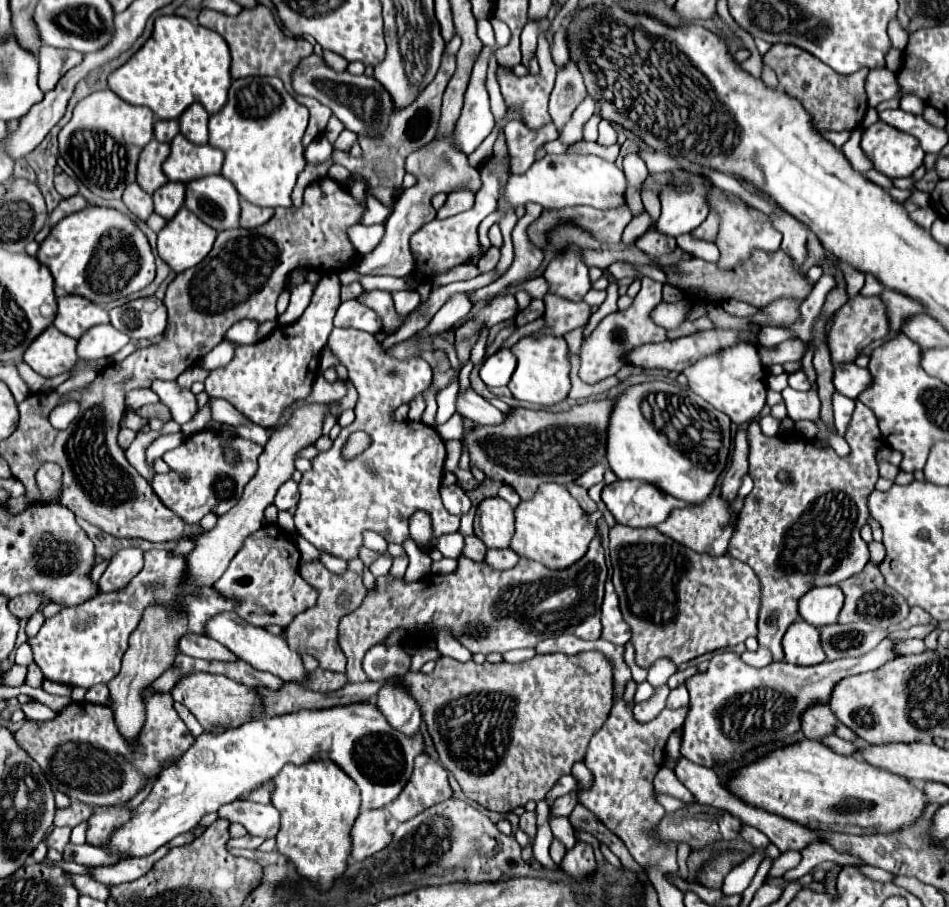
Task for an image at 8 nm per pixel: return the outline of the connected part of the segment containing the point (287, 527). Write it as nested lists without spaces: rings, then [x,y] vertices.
[[[279,511],[277,524],[286,532],[293,532],[295,530],[294,518],[288,511]]]

